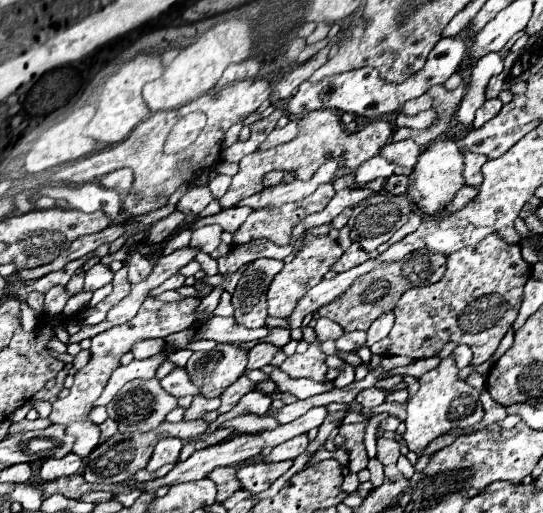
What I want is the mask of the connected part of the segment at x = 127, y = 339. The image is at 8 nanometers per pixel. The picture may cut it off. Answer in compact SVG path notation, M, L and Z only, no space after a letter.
M146 298L142 308L138 310L138 314L130 322L126 322L122 326L114 326L114 328L110 328L110 330L106 330L106 332L92 338L90 362L82 370L78 370L74 374L74 384L70 386L68 394L52 404L52 414L50 414L50 420L54 424L64 424L66 432L76 438L74 454L86 458L98 446L100 428L96 424L88 422L88 414L92 410L94 400L102 394L102 388L106 386L106 380L110 378L110 372L116 366L120 366L122 354L126 354L136 340L164 338L164 336L168 336L172 332L180 332L180 330L190 328L196 322L194 310L198 308L198 304L200 304L198 298L180 298L176 302L158 302L156 298Z

